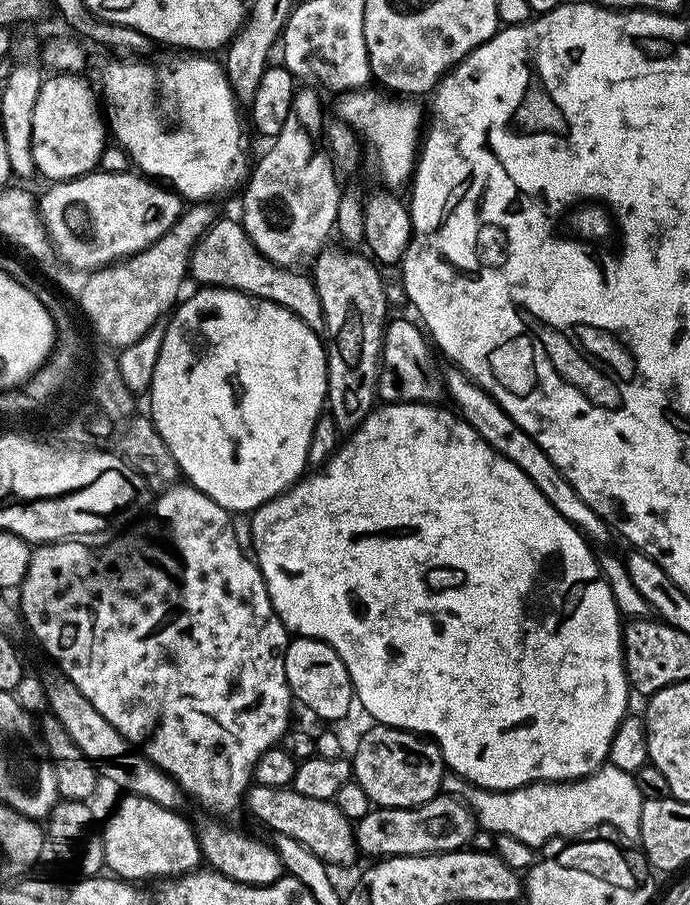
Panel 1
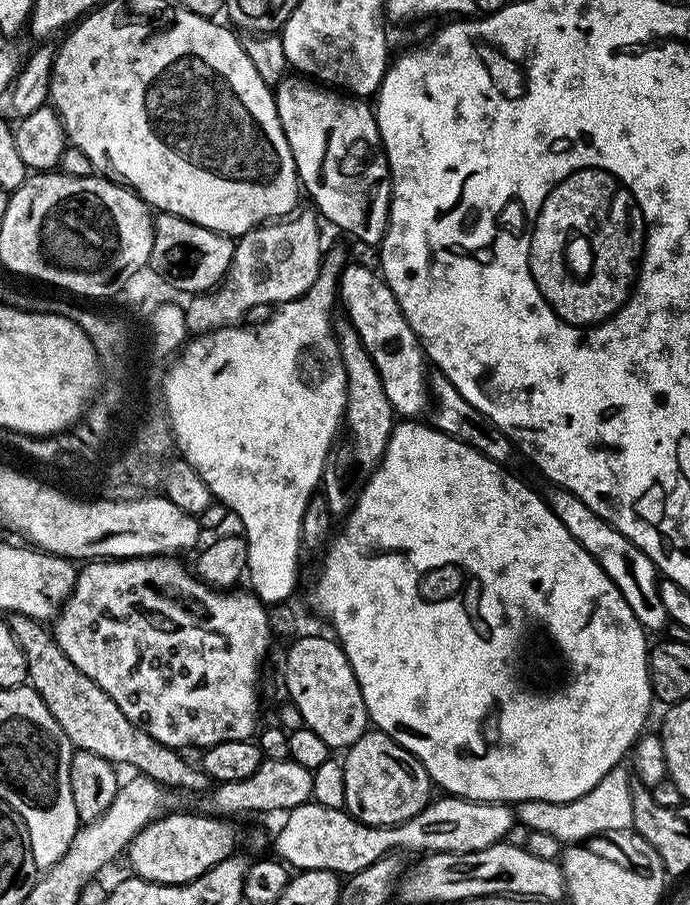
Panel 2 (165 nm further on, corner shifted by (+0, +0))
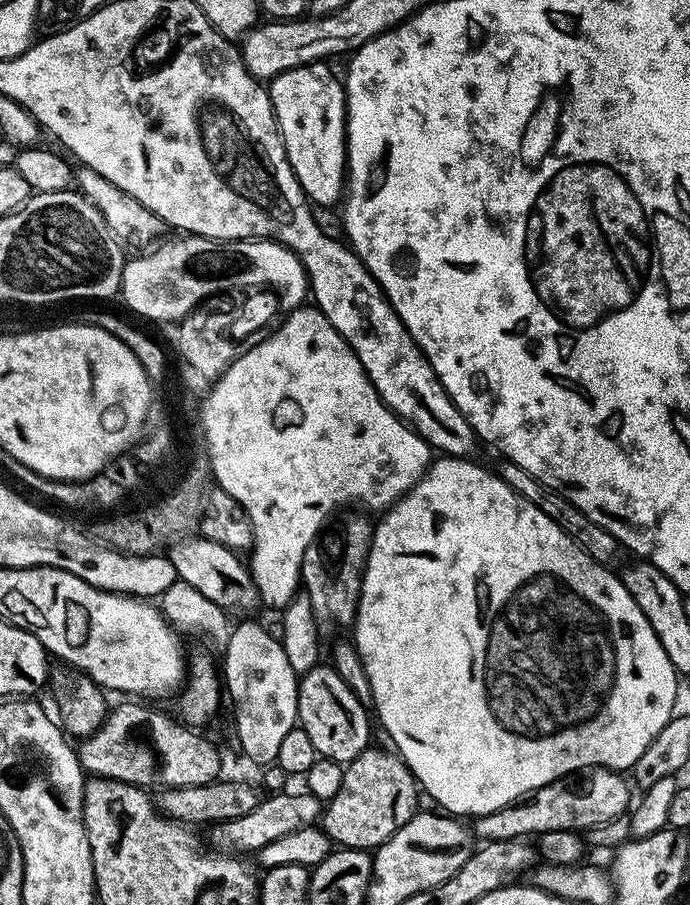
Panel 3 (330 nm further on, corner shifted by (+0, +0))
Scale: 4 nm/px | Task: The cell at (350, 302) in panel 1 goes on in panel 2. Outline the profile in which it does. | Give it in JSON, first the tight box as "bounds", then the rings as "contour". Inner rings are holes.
{"bounds":[322,322,398,518],"contour":[[[341,322],[335,325],[335,329],[348,375],[348,401],[338,439],[324,463],[322,491],[333,517],[343,518],[356,505],[360,491],[380,465],[398,417],[390,406],[390,398],[386,398],[386,390],[382,390],[382,378],[378,376],[378,370],[354,326]]]}

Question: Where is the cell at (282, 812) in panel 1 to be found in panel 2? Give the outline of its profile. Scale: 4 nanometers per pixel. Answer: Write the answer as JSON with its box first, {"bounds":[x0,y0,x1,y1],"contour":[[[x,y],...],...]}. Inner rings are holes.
{"bounds":[7,613,214,793],"contour":[[[11,613],[7,617],[10,626],[10,634],[18,642],[22,654],[26,658],[28,667],[27,683],[35,690],[42,702],[46,702],[46,710],[54,714],[58,726],[66,734],[73,749],[90,750],[90,754],[98,754],[98,758],[106,758],[111,764],[123,766],[129,764],[141,776],[148,776],[151,780],[157,780],[167,789],[186,788],[190,792],[207,793],[213,787],[214,781],[205,774],[203,768],[184,760],[183,751],[171,748],[165,744],[159,744],[150,734],[118,710],[118,702],[110,698],[58,646],[55,635],[48,632],[43,623],[34,620],[26,614]]]}

